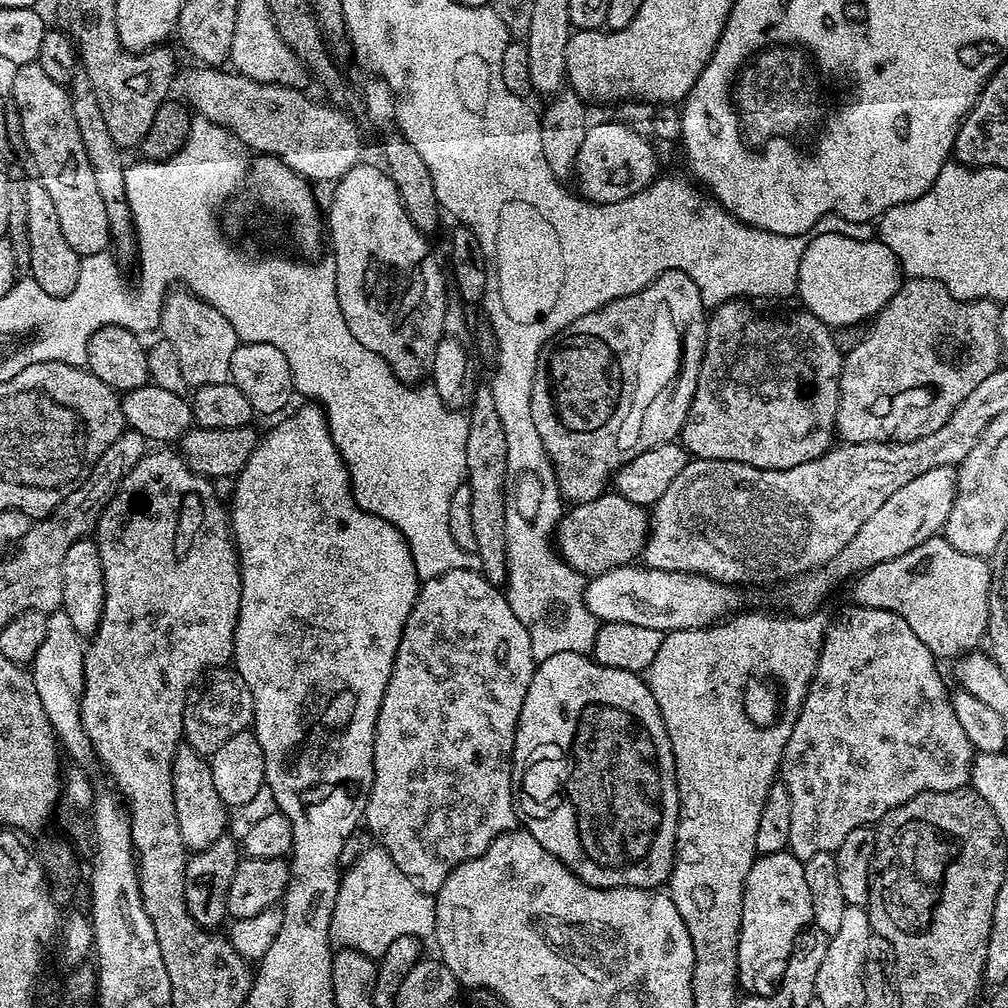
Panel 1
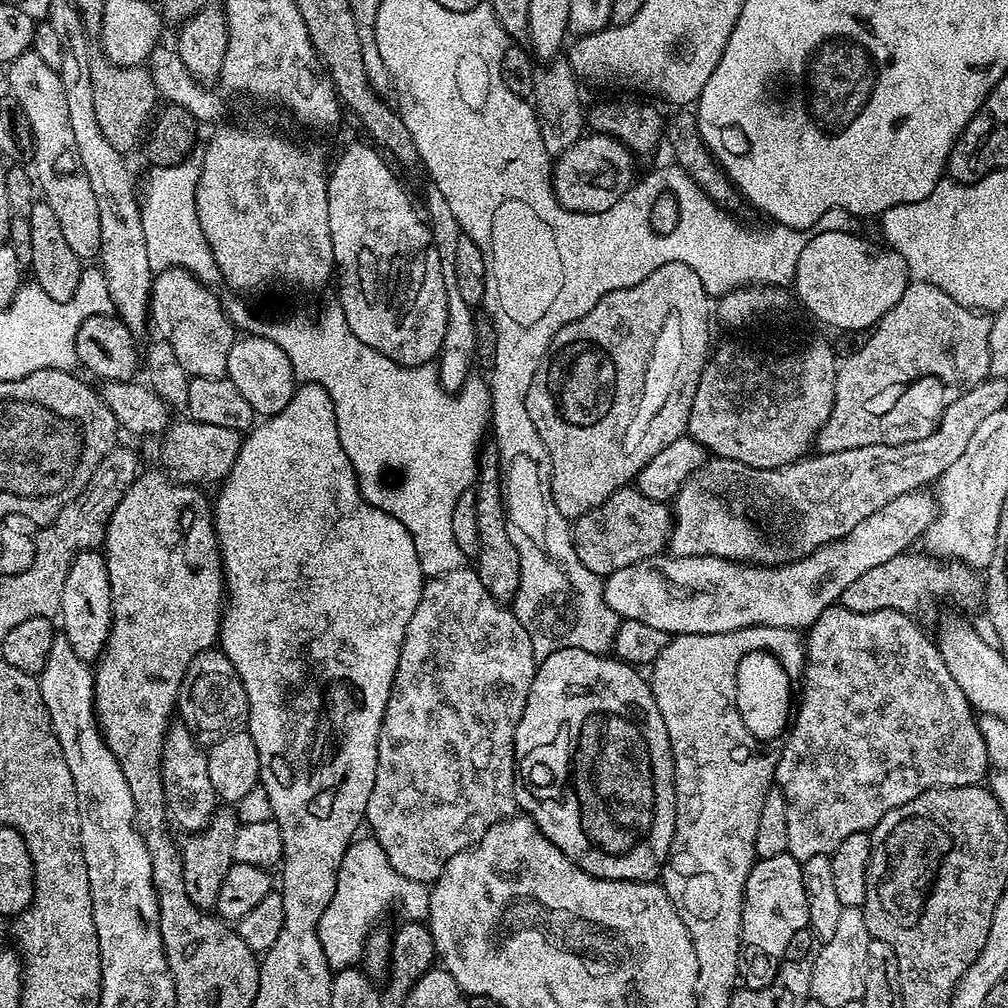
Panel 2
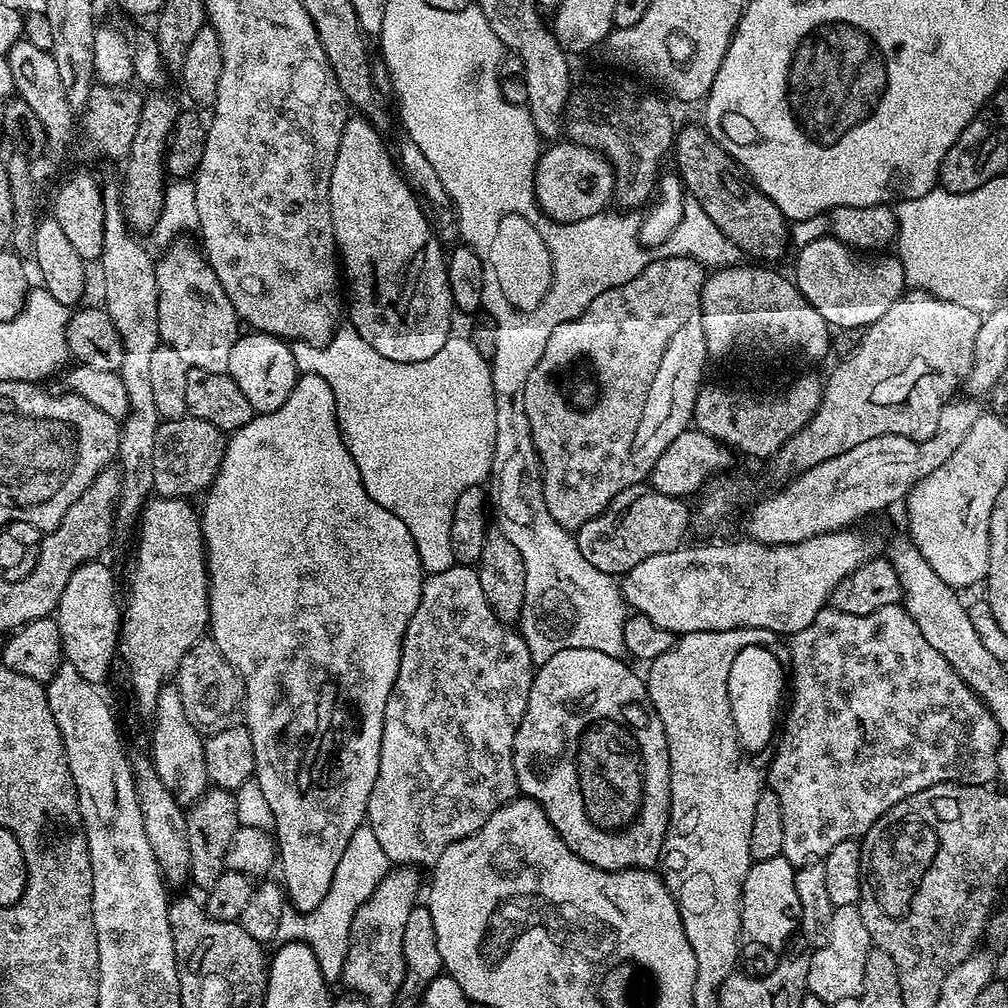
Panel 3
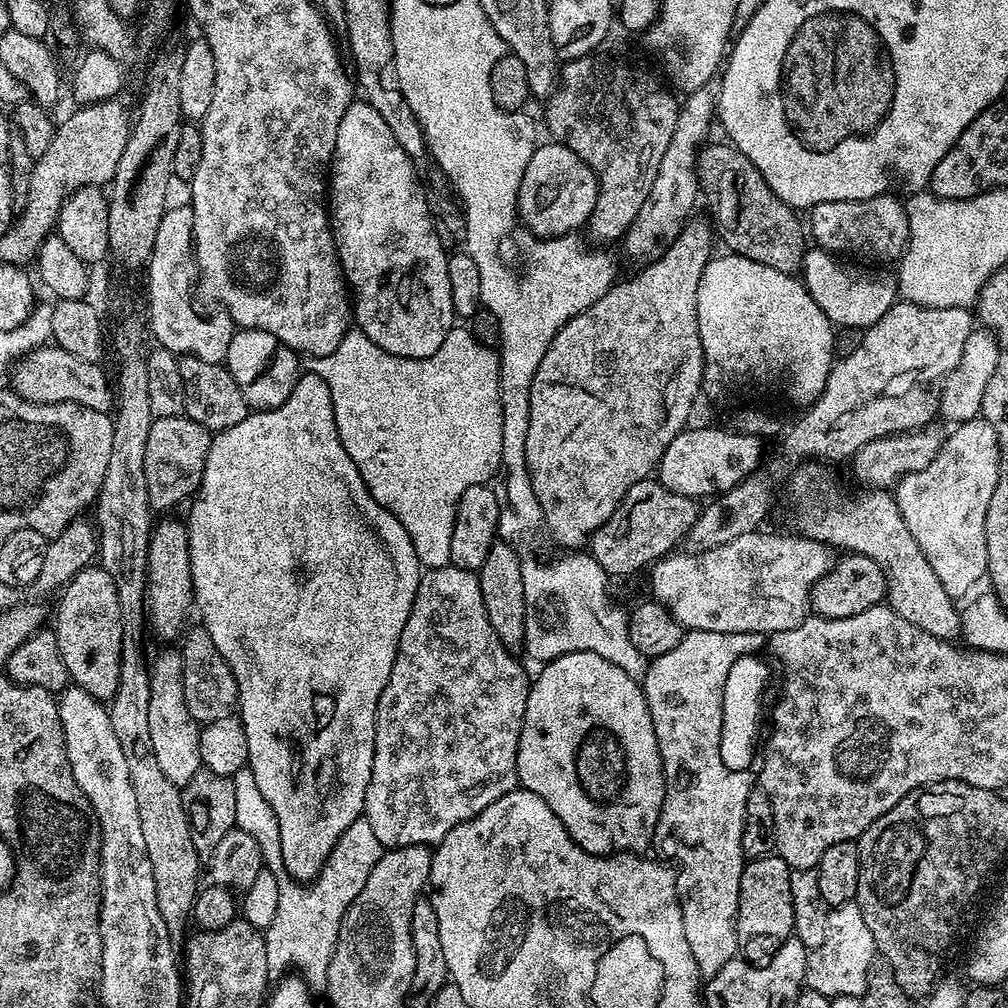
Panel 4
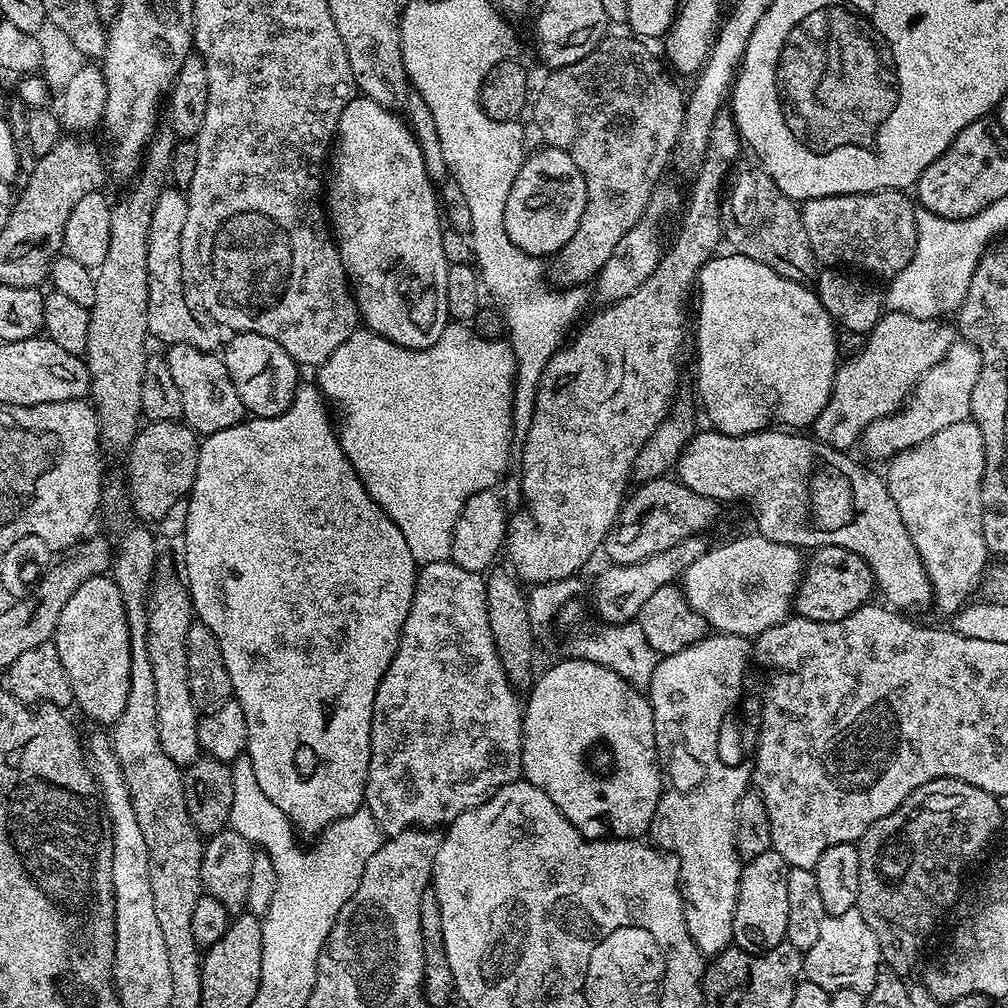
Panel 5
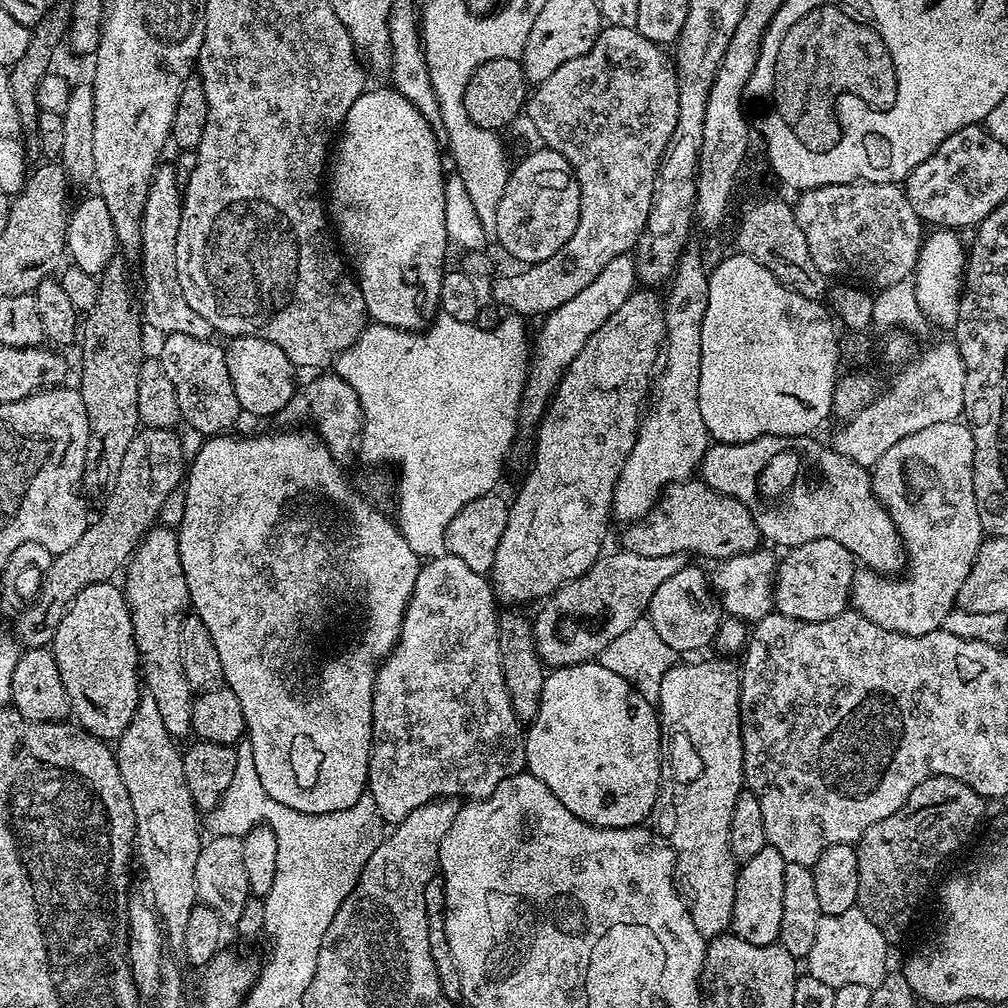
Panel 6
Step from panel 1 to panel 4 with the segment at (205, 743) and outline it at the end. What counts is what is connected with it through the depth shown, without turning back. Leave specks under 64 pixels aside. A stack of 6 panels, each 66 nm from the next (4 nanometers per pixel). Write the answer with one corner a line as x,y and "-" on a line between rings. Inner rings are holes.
203,626
189,627
183,633
184,648
179,649
180,657
184,660
184,693
186,706
196,723
203,726
210,722
218,722
218,718
233,715
240,695
232,668
218,654
218,646
214,646
214,638

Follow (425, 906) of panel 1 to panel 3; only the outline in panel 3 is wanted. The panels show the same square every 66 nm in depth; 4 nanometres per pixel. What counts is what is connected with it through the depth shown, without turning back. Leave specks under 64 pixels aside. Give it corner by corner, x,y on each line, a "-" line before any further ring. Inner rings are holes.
366,824
360,826
347,843
341,861
331,879
326,897
314,911
299,912
291,906
286,906
279,919
276,940
279,943
302,941
308,944
318,960
323,978
329,984
336,983
343,977
345,956
349,948
349,930
353,924
354,914
368,900
378,882
390,870
390,862
386,852
378,843
372,828

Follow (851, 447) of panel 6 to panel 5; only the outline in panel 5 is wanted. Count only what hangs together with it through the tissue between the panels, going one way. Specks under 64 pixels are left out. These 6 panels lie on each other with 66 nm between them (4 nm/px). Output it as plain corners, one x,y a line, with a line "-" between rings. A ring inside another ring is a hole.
957,338
948,353
934,366
930,366
926,374
922,374
912,395
905,400
899,412
892,412
866,426
862,445
865,454
869,456
867,459
887,462
896,453
926,442
926,438
938,434
938,430
946,430
946,426
954,426
954,422
969,419
972,415
974,382
978,382
979,373
980,352
967,340

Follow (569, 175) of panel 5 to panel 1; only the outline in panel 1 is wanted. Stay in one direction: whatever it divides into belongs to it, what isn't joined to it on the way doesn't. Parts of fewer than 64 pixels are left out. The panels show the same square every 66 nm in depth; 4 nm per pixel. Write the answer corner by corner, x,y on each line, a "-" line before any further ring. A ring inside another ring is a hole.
589,123
574,169
579,195
593,204
622,202
622,198
630,198
643,188
649,188
658,175
656,152
647,144
648,140
624,124
609,123

